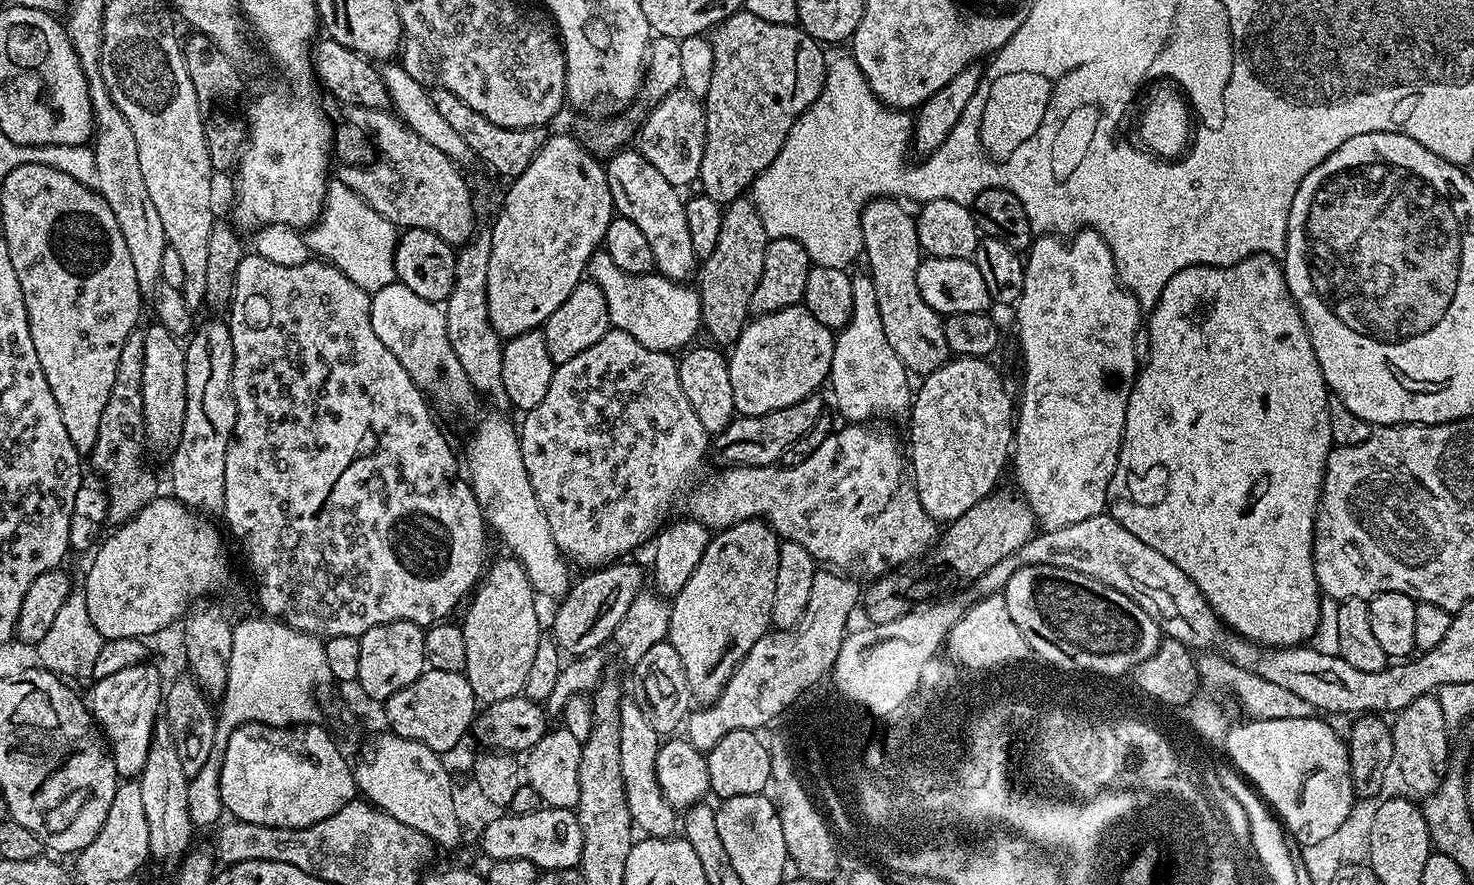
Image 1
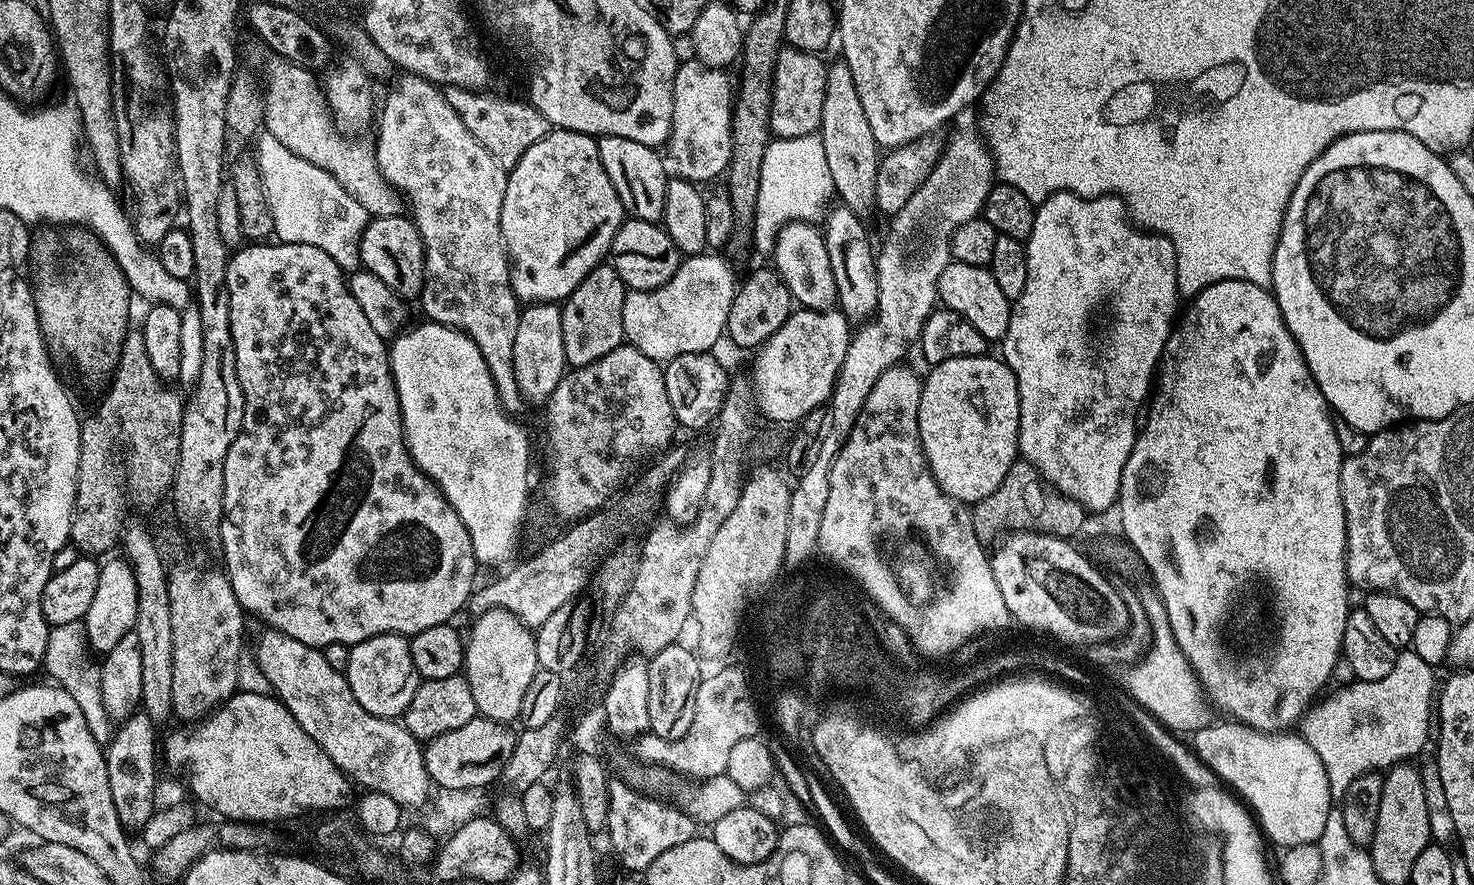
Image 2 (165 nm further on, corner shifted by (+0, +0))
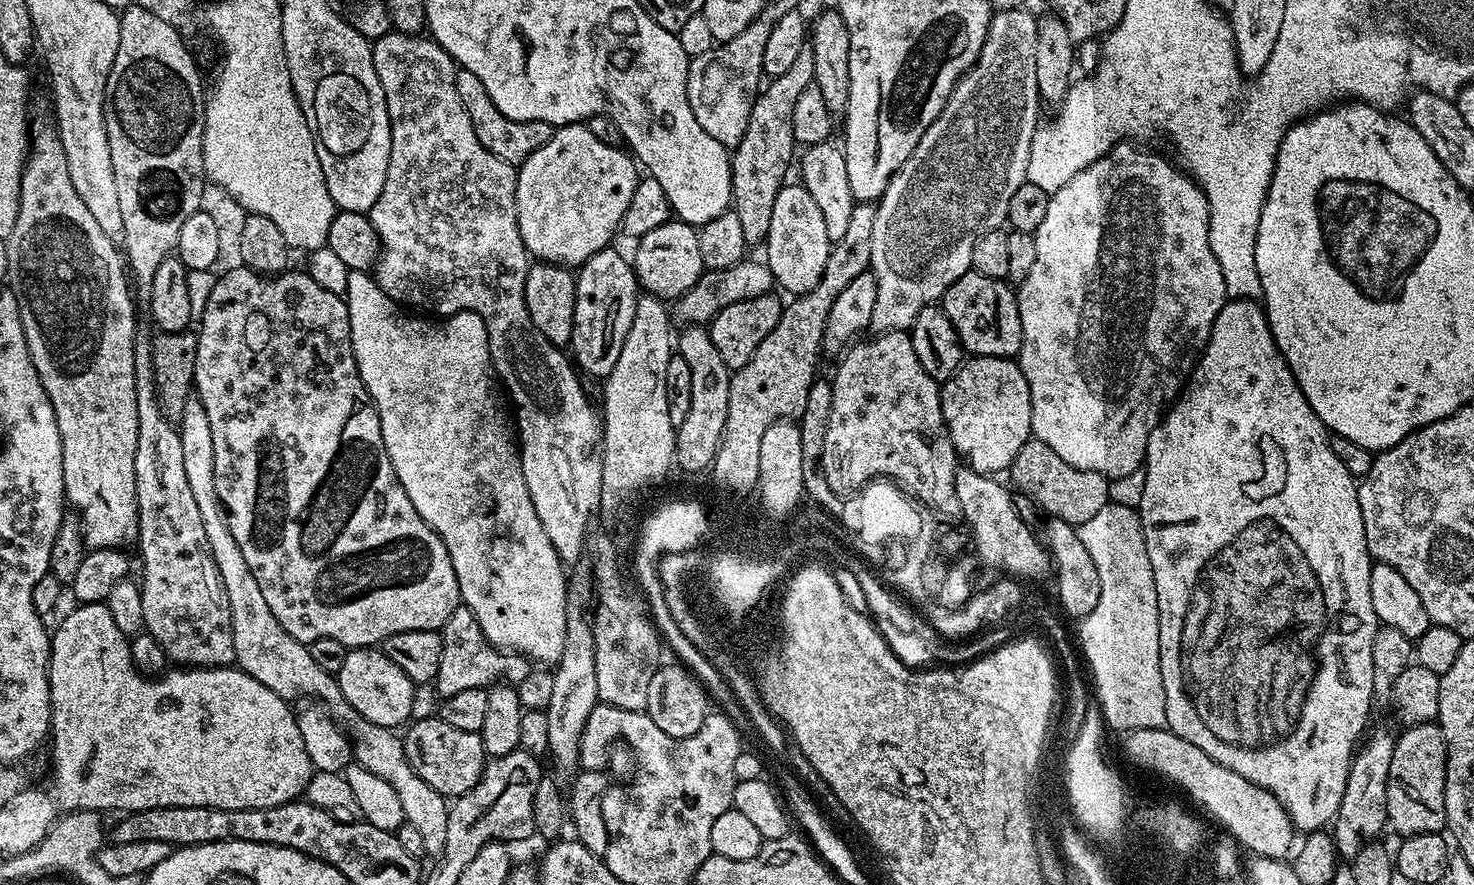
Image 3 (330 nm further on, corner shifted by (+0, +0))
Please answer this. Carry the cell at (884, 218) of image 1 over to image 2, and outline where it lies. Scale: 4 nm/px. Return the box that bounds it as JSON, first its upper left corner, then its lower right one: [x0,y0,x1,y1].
[818,58,882,210]

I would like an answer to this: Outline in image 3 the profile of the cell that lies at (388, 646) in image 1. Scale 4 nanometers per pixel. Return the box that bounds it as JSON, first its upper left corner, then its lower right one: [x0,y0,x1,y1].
[338,647,413,730]

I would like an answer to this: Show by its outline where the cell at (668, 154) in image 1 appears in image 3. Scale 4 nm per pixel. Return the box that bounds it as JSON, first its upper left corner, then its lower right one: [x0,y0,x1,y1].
[686,30,767,150]

